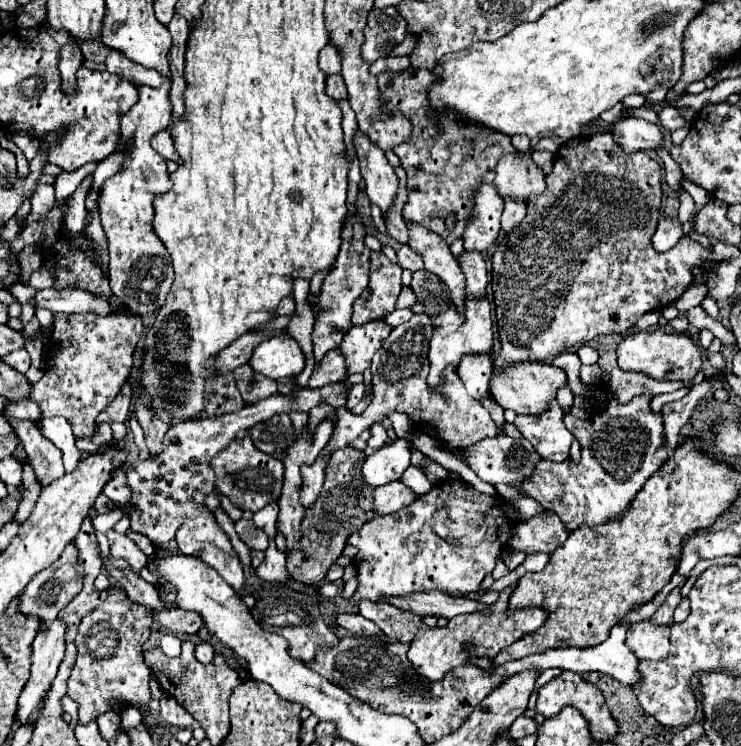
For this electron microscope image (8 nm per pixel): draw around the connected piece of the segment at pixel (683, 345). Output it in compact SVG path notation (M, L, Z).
M640 330L618 344L618 366L622 370L642 372L654 380L692 380L702 366L700 348L684 334L666 334L660 330Z

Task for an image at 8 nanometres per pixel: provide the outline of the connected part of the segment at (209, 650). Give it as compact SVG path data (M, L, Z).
M206 641L198 644L195 648L195 657L203 664L210 663L214 658L214 649L212 645Z

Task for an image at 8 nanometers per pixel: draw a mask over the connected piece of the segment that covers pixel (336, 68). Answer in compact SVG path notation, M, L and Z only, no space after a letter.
M326 44L322 50L320 50L320 56L318 56L318 66L324 74L340 74L340 52L332 46L332 44Z

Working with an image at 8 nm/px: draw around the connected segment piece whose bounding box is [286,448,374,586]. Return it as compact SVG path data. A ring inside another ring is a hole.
M354 448L336 450L326 466L326 478L320 496L316 498L318 504L308 508L304 512L300 532L300 542L290 550L286 556L286 570L290 572L290 578L302 584L314 586L316 582L324 580L328 568L336 562L336 558L342 554L348 538L366 522L372 518L372 490L368 484L364 484L360 476L360 466L364 464L364 454Z

